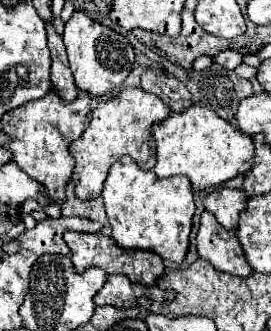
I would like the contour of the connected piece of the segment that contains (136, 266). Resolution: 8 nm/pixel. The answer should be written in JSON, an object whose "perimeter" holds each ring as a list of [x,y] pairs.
{"perimeter":[[[66,232],[64,242],[70,246],[70,258],[74,262],[76,272],[84,272],[90,266],[102,268],[106,274],[126,274],[132,282],[152,286],[156,278],[164,274],[164,264],[158,254],[152,254],[148,250],[128,250],[120,248],[110,236],[104,234],[80,234],[80,232]]]}

